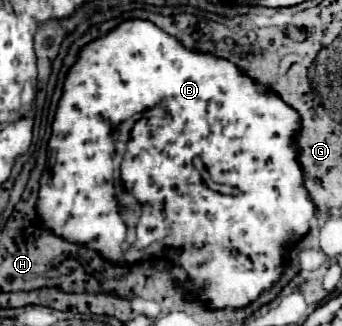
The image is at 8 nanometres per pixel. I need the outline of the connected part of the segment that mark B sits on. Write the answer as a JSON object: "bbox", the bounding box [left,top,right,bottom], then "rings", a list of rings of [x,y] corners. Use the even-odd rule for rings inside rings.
{"bbox":[36,22,314,308],"rings":[[[122,22],[104,38],[84,46],[78,62],[68,72],[50,138],[50,148],[58,152],[56,164],[50,176],[46,178],[44,174],[40,180],[36,204],[40,222],[70,242],[80,242],[98,250],[110,262],[128,260],[128,254],[134,256],[138,250],[146,250],[158,240],[168,250],[176,250],[170,260],[188,272],[190,298],[210,302],[214,308],[244,308],[280,278],[284,270],[284,244],[294,242],[294,230],[298,242],[308,232],[310,218],[314,216],[314,206],[302,186],[296,144],[292,142],[298,128],[298,112],[272,92],[258,94],[256,84],[232,62],[186,50],[152,22]],[[156,106],[164,108],[166,114],[162,118],[140,118],[132,126],[120,166],[124,190],[132,192],[132,196],[144,204],[142,214],[132,222],[126,214],[120,218],[120,210],[116,210],[116,202],[112,202],[112,188],[116,188],[114,158],[120,140],[120,130],[116,126],[130,120],[132,112],[146,112]],[[196,158],[202,160],[212,182],[226,186],[224,192],[214,192],[204,184],[194,166]],[[130,228],[136,228],[136,240],[134,234],[128,240]],[[204,280],[208,286],[202,284]]]}

